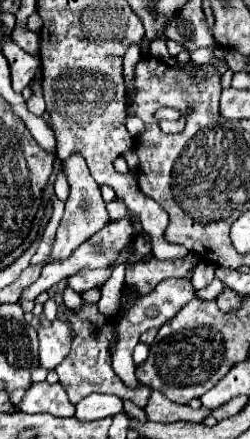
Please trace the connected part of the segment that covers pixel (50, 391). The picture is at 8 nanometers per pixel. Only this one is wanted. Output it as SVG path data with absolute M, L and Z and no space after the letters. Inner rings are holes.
M36 382L26 390L24 400L18 404L18 408L22 412L50 412L54 416L74 416L76 408L72 406L72 402L66 396L66 390L62 388L60 382L56 384L48 384L44 382Z

